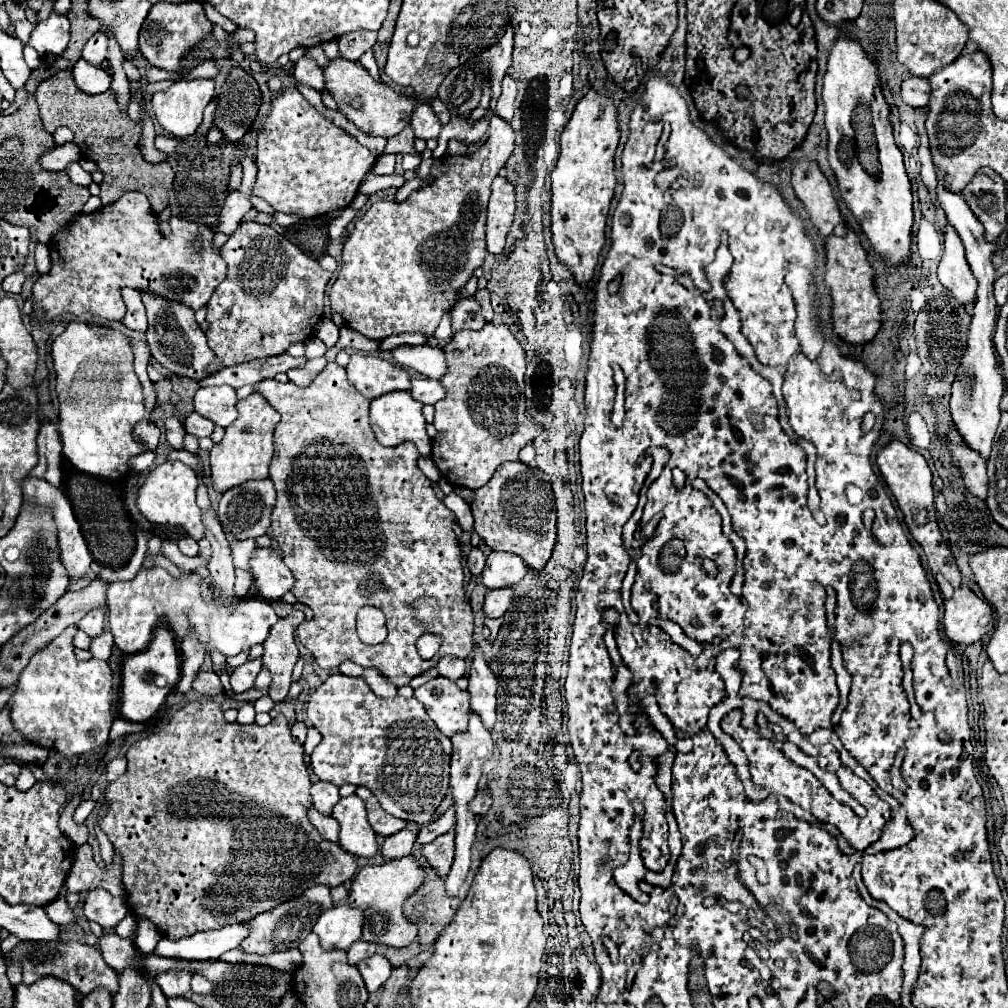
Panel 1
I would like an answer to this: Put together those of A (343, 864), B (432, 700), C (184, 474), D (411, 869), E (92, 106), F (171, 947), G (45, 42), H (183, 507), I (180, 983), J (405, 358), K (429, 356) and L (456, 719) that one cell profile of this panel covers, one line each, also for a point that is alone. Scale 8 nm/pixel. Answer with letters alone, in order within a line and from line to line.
A
B L
C H
D
E
F
G
I
J K

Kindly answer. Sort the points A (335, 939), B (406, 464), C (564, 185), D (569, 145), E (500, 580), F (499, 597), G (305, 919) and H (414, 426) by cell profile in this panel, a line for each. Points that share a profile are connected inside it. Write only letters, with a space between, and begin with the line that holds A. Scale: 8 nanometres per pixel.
A
B
C D
E
F
G
H

